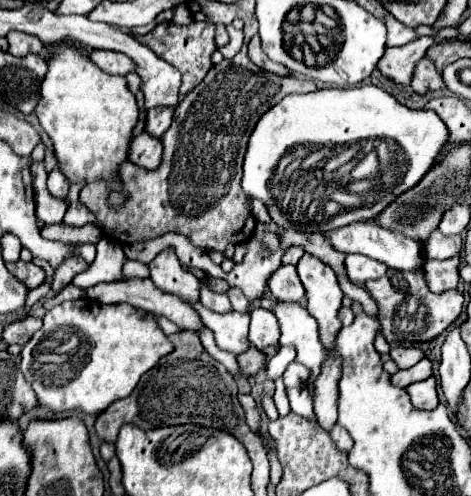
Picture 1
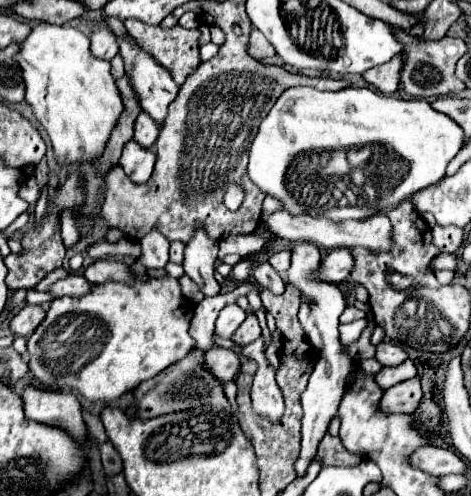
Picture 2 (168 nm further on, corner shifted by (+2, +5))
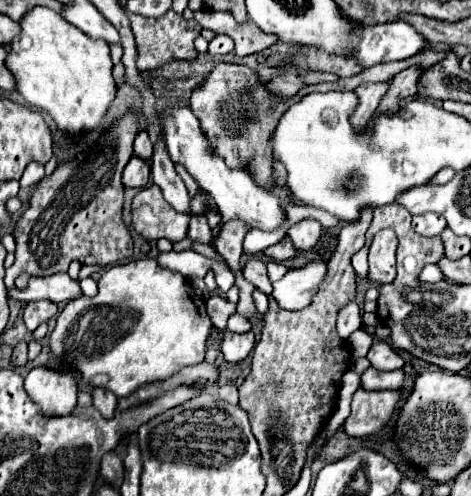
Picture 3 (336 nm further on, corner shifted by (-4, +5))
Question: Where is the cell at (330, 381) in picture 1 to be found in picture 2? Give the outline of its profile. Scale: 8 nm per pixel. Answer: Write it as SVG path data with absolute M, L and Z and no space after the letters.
M296 242L292 246L292 264L288 270L288 278L292 284L296 284L302 290L302 306L300 306L300 324L306 330L306 336L310 338L310 344L314 348L320 350L320 358L316 362L314 372L310 374L308 386L300 396L300 404L302 404L302 430L300 430L300 456L298 462L294 464L296 470L296 478L302 478L310 466L310 462L314 460L318 442L324 438L330 420L336 416L340 400L344 396L344 388L346 388L346 376L350 372L350 356L348 352L342 352L342 344L340 344L340 336L338 336L338 318L346 308L346 302L342 298L342 292L336 290L336 286L328 286L326 282L316 282L310 280L308 276L316 270L320 262L320 250L318 246L314 246L312 242Z

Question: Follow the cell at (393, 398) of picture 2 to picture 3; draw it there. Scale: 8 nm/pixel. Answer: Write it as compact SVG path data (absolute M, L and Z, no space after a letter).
M358 388L352 396L352 412L344 422L346 434L370 436L380 432L390 422L400 396L400 390L368 392Z

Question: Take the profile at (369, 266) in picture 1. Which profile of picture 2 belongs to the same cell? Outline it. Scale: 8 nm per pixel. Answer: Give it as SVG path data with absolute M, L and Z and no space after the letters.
M334 248L328 252L328 256L324 256L320 260L318 270L310 278L316 278L316 280L328 282L328 284L340 284L350 276L352 268L354 268L354 260L352 260L350 250Z

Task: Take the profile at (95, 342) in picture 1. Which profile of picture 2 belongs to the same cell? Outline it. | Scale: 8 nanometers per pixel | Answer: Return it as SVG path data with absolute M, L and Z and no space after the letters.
M134 262L130 264L130 274L138 276L132 284L108 280L90 290L90 294L78 298L64 296L54 300L44 322L34 330L28 340L28 366L36 380L48 390L78 392L92 402L110 402L126 392L132 392L140 382L158 376L164 368L190 354L190 348L196 348L194 338L188 334L194 310L180 290L178 280L182 278L184 270L182 266L172 262L164 270L166 276L152 278L140 262Z

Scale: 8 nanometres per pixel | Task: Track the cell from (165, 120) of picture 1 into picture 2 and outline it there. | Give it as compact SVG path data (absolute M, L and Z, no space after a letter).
M140 112L134 122L134 142L138 142L142 148L150 148L154 146L158 132L160 132L158 124L146 112Z

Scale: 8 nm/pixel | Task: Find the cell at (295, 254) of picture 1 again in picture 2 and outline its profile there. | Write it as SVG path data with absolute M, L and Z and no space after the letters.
M282 252L282 254L274 254L274 256L270 256L270 260L268 260L270 264L274 264L272 268L276 270L276 272L286 272L288 268L290 268L290 252Z

